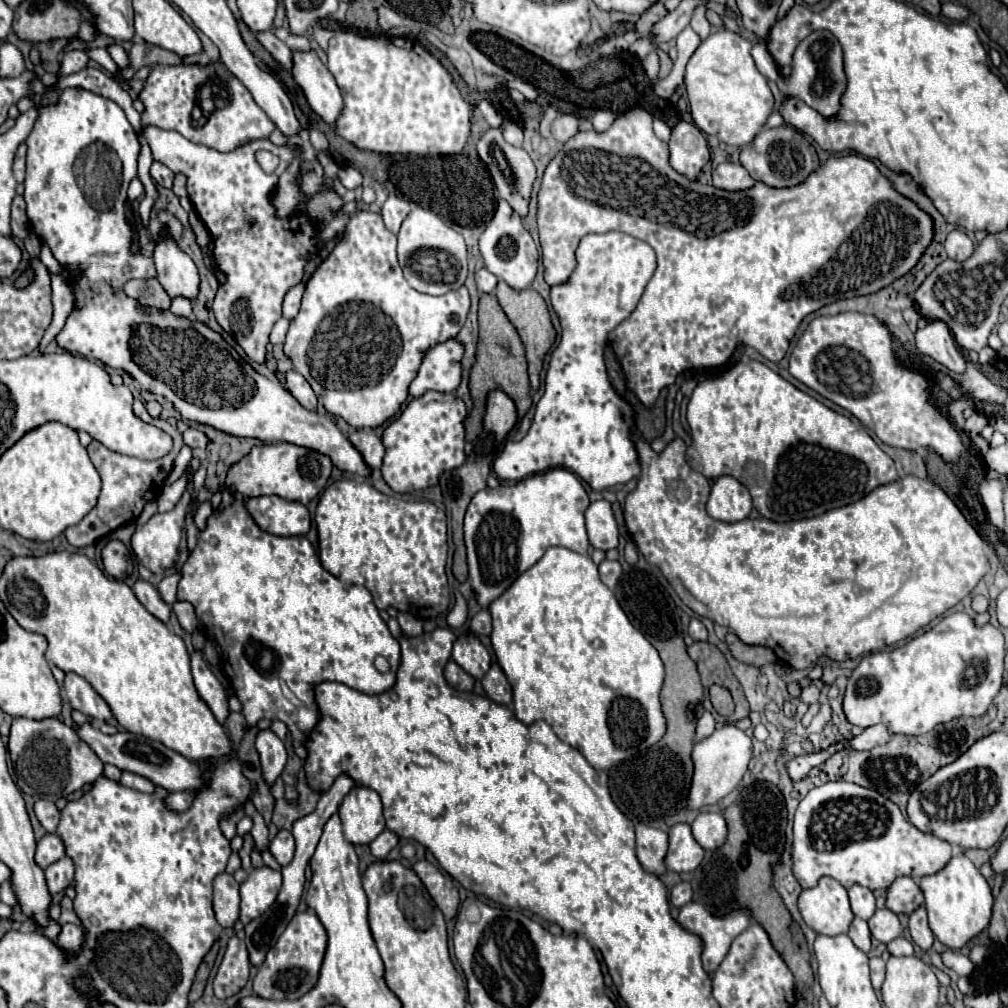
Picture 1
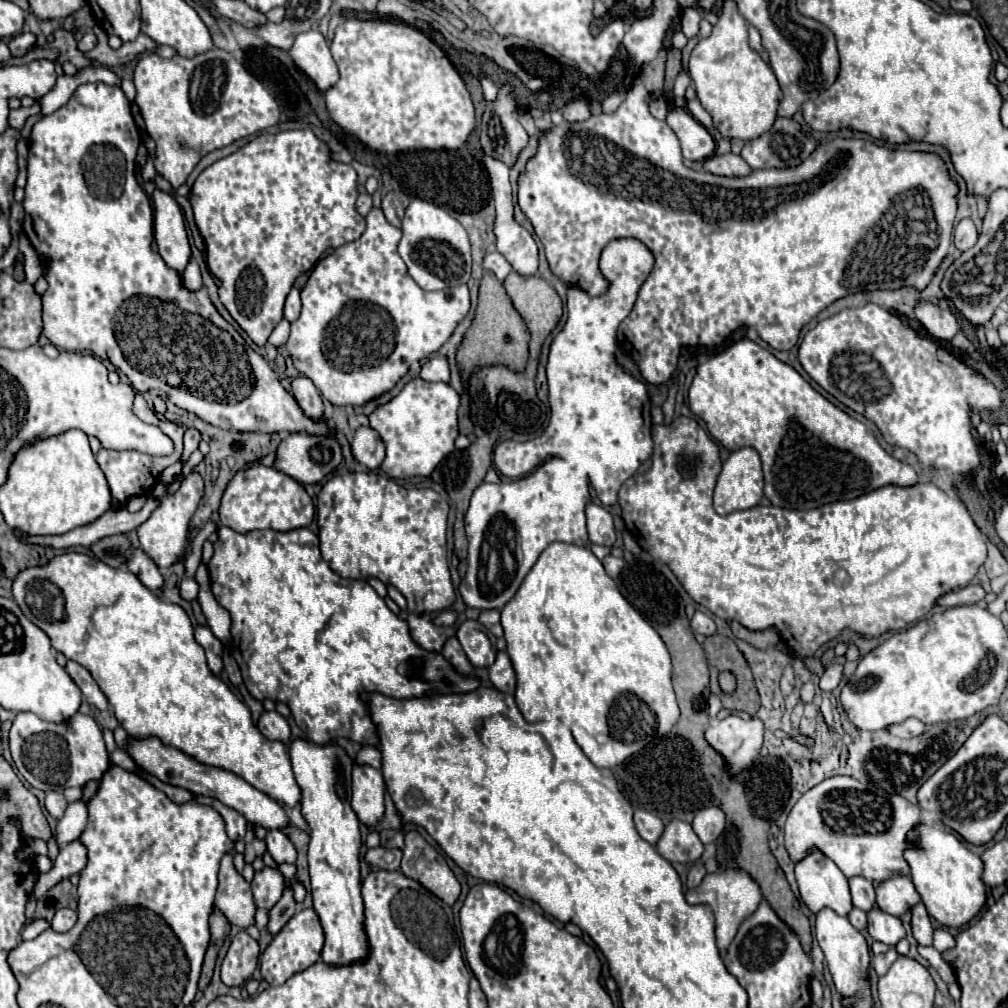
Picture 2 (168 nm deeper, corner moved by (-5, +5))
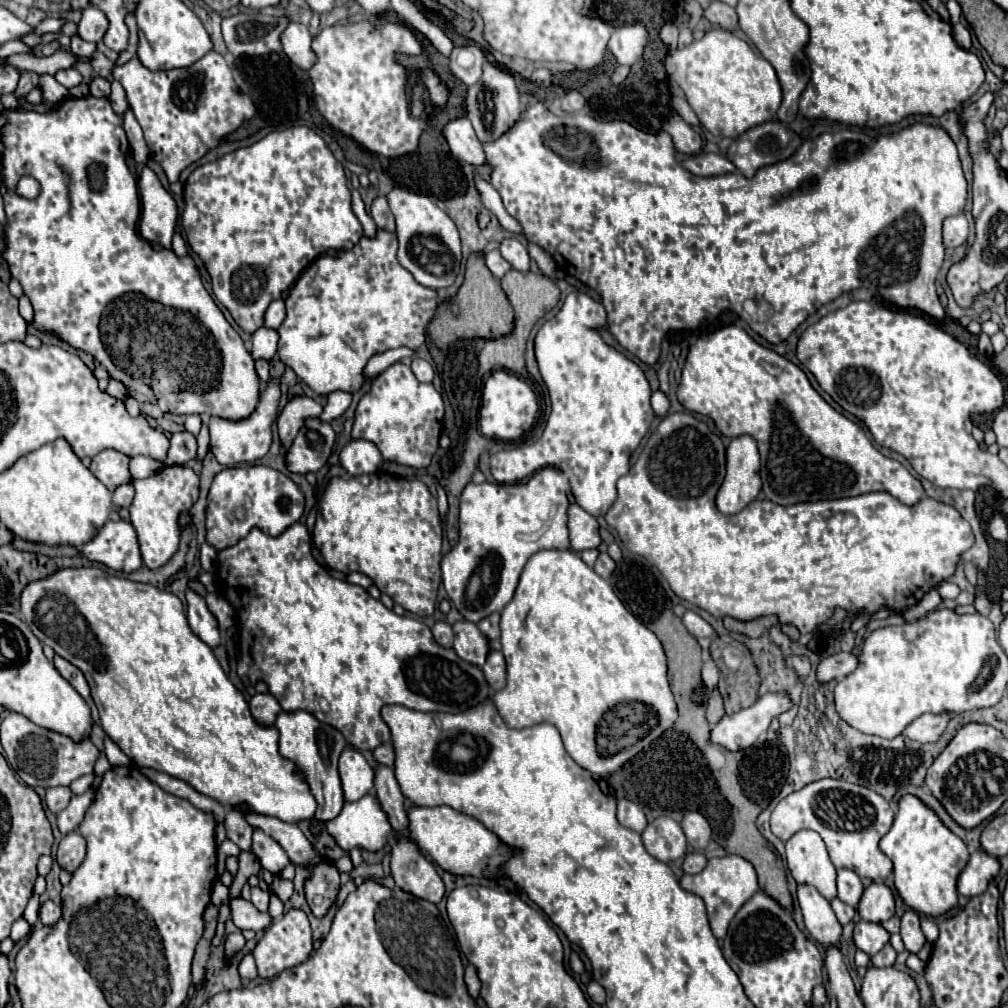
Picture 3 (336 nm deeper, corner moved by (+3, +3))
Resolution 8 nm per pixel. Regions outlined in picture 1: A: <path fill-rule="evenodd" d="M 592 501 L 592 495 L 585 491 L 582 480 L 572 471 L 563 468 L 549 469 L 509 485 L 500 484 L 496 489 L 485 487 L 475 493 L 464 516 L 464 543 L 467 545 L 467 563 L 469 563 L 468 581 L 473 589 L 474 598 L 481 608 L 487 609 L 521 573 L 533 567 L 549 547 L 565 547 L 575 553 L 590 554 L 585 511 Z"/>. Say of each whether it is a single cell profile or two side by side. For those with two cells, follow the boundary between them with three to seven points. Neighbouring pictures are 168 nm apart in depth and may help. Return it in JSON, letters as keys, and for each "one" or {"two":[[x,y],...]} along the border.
{"A":"one"}

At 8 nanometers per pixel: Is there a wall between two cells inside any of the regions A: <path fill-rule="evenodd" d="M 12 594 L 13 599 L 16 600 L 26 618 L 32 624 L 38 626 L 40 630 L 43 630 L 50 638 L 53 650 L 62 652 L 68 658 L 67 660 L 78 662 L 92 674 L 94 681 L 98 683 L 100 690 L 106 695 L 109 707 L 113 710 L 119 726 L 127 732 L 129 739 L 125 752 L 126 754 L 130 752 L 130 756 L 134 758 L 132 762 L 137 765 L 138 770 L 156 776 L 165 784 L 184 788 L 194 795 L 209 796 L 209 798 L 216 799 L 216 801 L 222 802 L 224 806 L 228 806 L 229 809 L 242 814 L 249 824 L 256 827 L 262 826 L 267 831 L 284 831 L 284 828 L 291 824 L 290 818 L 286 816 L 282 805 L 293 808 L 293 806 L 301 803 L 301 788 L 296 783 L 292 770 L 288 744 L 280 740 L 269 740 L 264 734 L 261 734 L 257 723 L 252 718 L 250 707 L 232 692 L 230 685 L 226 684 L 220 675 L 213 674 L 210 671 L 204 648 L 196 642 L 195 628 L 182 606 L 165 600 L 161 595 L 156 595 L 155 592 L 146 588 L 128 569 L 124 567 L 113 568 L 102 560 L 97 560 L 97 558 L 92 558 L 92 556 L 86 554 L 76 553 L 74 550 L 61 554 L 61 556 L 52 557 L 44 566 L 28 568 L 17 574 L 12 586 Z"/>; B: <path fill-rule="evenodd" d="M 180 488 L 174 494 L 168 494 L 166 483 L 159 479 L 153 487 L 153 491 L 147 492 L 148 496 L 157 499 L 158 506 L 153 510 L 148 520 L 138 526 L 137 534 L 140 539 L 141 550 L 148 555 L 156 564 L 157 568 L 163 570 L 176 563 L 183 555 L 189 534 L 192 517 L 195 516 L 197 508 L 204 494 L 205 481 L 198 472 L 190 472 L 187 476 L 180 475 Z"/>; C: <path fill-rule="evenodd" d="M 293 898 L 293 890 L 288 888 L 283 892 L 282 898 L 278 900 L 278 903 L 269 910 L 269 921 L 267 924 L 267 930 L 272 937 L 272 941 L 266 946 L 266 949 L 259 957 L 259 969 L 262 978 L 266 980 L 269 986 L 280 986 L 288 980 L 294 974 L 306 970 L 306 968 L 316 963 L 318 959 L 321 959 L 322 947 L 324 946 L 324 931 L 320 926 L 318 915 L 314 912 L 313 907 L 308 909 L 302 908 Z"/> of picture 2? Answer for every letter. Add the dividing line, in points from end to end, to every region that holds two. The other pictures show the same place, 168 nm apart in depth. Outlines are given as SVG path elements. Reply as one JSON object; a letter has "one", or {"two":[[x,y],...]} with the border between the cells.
{"A":{"two":[[129,739],[157,737],[166,745],[176,747],[201,763],[236,773],[281,805]]},"B":"one","C":{"two":[[300,906],[287,921],[273,935]]}}

